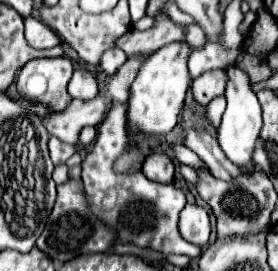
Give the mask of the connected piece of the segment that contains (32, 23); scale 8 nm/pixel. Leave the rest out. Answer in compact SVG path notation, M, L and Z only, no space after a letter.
M32 16L26 18L26 40L34 48L50 48L50 46L60 44L56 32Z

